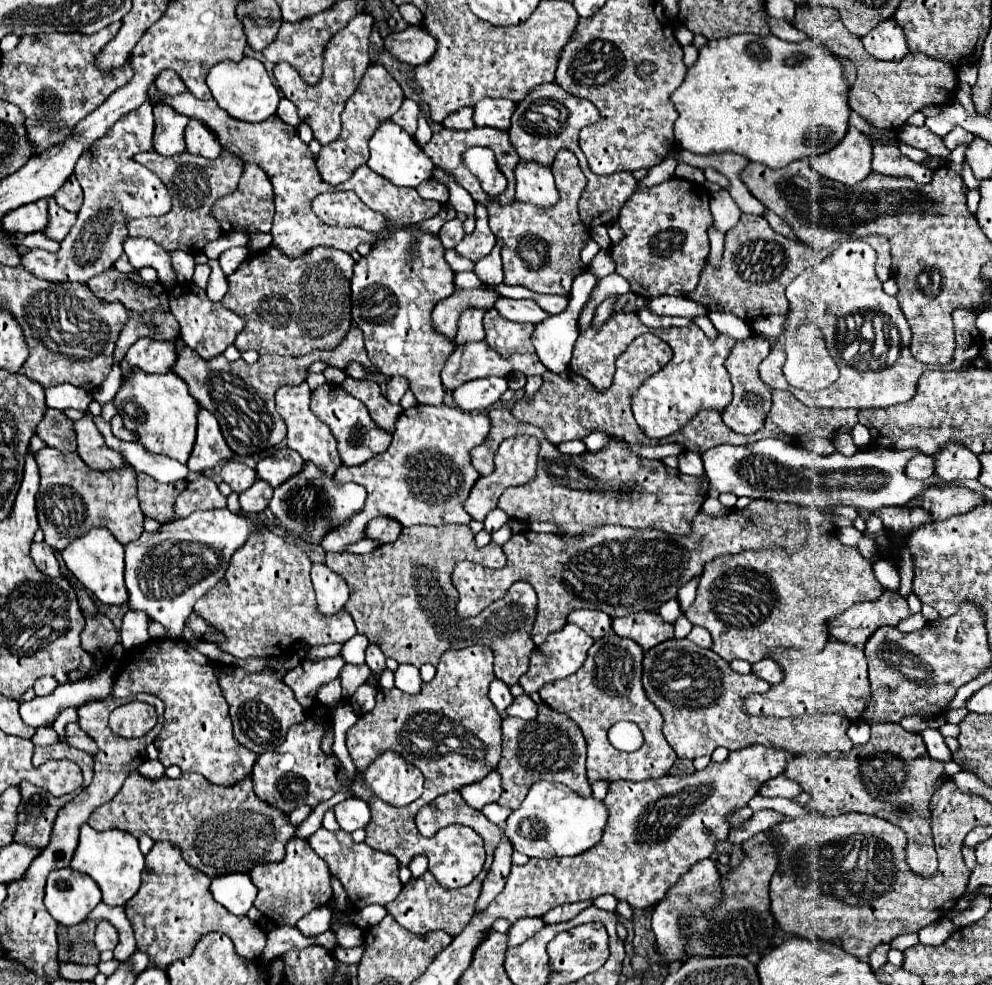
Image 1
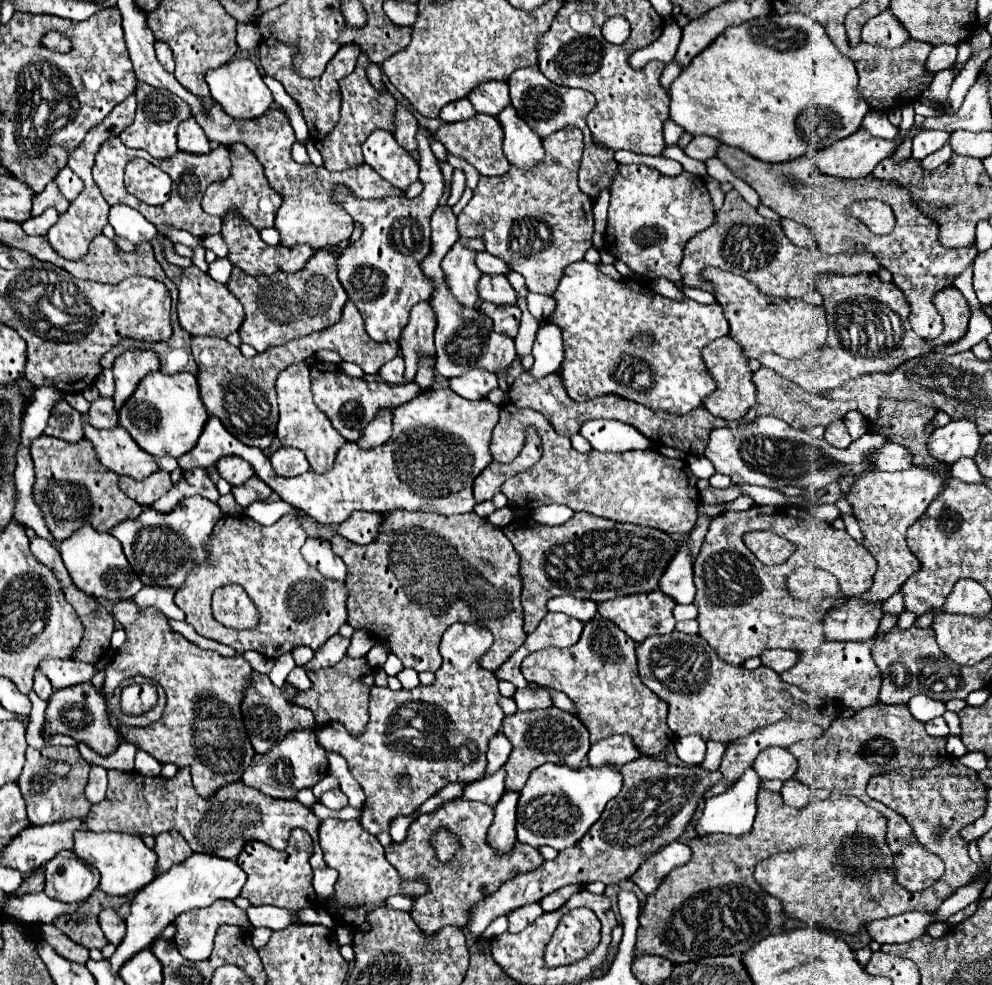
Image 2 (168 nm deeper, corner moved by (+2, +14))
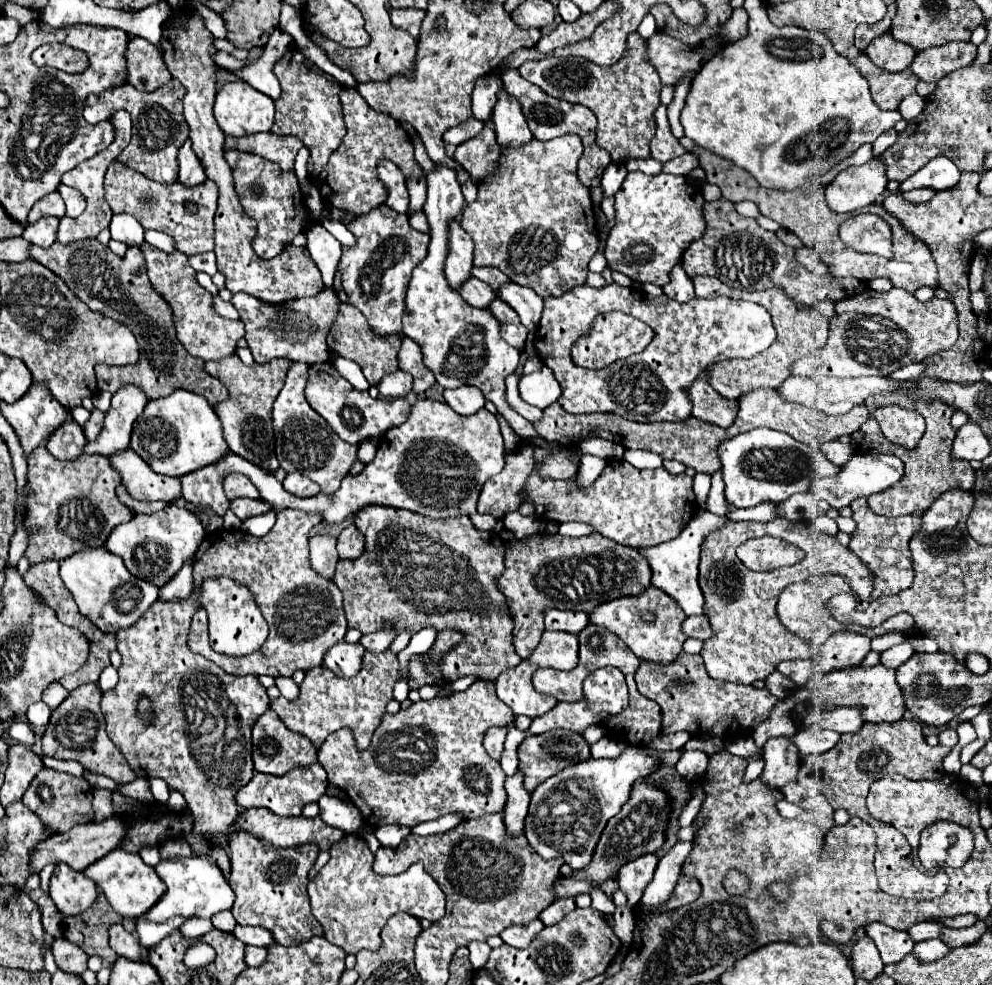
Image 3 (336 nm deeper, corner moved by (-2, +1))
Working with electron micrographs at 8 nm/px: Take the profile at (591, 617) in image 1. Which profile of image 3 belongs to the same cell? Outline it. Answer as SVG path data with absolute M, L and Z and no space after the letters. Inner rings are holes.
M560 609L546 611L546 629L580 633L582 629L586 629L588 623L590 623L590 619L582 611L560 611Z

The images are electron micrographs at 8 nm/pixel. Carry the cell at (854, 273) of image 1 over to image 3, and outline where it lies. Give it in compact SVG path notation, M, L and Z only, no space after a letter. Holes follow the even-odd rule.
M866 287L854 297L836 303L836 315L830 319L828 343L818 349L818 355L802 357L792 365L792 375L798 377L888 377L896 369L920 363L926 357L950 349L958 341L958 313L952 301L932 299L920 303L914 295L892 289L878 293Z

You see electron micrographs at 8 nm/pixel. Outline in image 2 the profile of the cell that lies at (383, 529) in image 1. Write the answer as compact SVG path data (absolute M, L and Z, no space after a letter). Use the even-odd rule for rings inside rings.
M354 512L348 520L336 526L336 532L354 544L370 544L378 536L380 520L378 512Z

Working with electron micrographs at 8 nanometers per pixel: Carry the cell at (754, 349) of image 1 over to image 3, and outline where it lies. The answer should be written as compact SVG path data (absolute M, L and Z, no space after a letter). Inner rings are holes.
M704 371L690 387L690 399L694 399L694 417L722 429L730 427L738 417L738 399L726 399L710 385L710 373Z

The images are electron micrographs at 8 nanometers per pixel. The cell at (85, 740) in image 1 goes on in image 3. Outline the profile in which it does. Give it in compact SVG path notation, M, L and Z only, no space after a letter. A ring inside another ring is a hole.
M88 683L70 691L70 695L60 703L60 707L52 711L50 723L42 737L42 751L44 755L50 755L54 759L76 759L78 763L84 765L84 769L106 775L114 779L116 783L128 783L136 779L136 773L130 769L120 749L106 735L106 729L96 731L96 723L90 721L90 685Z

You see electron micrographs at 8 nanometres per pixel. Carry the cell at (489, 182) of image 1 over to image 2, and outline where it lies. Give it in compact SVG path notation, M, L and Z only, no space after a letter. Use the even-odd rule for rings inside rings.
M562 128L554 136L542 138L544 158L532 170L510 166L506 176L480 176L468 206L458 214L458 232L462 238L480 238L490 254L502 258L512 270L524 276L530 292L552 294L566 266L584 258L592 248L594 214L592 200L578 188L578 164L582 158L582 132L578 128Z

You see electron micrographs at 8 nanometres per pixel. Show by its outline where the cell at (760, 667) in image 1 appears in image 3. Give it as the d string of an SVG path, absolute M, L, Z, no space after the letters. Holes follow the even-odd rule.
M796 659L796 661L782 661L778 663L776 671L780 671L784 677L794 681L798 687L802 687L808 677L814 673L814 661L812 659Z

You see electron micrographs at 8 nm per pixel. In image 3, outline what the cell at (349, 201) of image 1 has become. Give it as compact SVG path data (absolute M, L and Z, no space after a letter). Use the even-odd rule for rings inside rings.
M386 203L362 215L358 221L352 221L350 231L356 235L358 245L342 253L334 279L338 297L342 303L360 309L378 335L400 335L410 273L426 259L430 235L412 229L408 215L396 213Z

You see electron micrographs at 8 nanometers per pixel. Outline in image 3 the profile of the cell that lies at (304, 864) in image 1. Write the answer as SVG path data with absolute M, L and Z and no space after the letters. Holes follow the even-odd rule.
M234 833L234 837L230 837L230 885L236 893L236 903L232 907L236 923L262 925L274 933L276 943L286 947L322 935L322 927L312 917L308 897L308 871L316 857L316 845L270 849L266 841L258 841L248 833Z

